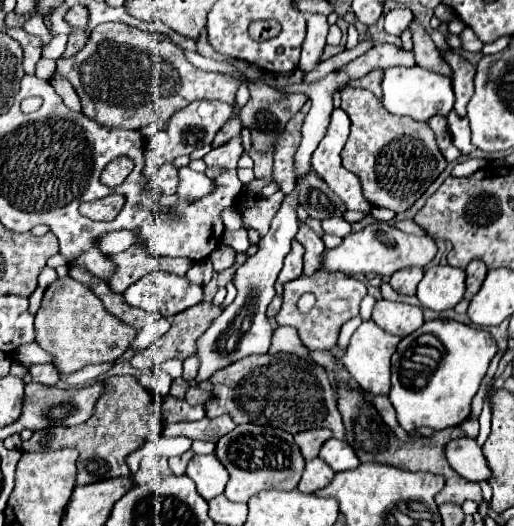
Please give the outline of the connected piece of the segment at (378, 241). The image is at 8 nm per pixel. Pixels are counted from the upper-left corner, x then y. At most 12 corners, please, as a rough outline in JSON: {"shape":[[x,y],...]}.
{"shape":[[374,222],[326,248],[326,272],[392,276],[436,256],[430,236]]}

